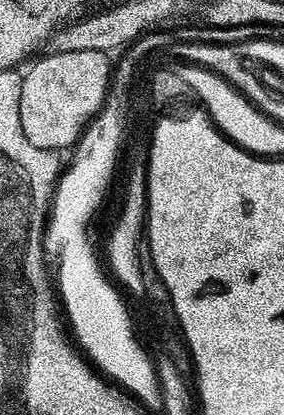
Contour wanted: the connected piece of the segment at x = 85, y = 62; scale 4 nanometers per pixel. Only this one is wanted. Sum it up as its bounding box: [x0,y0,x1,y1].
[20,50,110,150]

